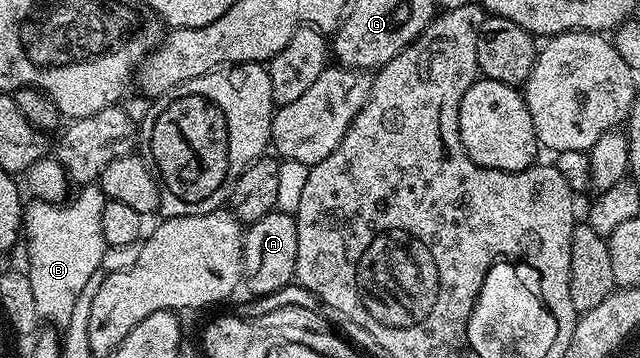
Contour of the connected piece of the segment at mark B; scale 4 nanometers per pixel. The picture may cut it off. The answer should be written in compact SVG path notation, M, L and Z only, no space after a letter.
M97 184L84 185L78 192L75 198L73 196L62 203L30 199L21 214L21 228L24 241L27 240L29 256L26 273L33 291L33 302L37 302L40 318L59 324L55 326L65 326L71 319L77 296L91 274L102 267L103 252L107 247L101 232L101 214L107 201L106 196Z

